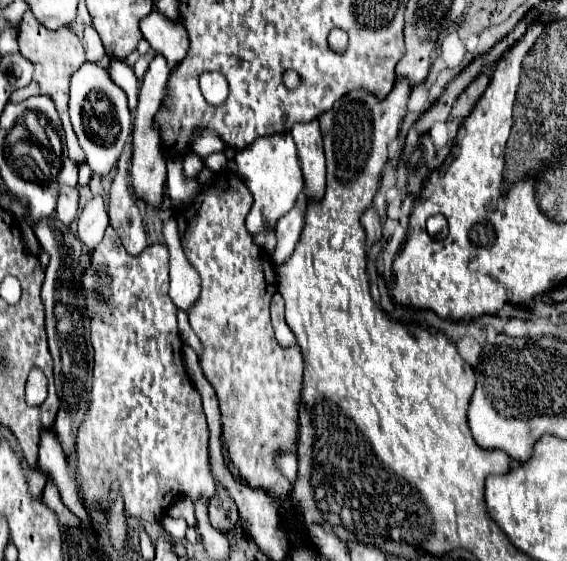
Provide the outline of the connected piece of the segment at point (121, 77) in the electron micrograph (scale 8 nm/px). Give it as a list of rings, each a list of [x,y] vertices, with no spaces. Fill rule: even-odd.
[[[113,59],[111,67],[109,67],[109,75],[125,91],[128,106],[132,112],[135,111],[138,104],[140,83],[137,77],[135,77],[133,69],[127,63],[121,63],[121,61]]]

